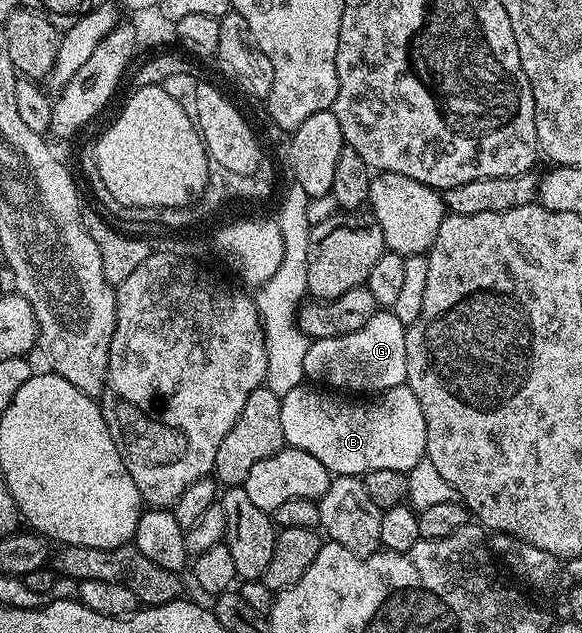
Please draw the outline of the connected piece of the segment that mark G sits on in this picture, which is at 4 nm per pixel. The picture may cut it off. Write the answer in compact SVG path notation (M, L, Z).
M379 310L352 334L314 340L304 357L305 379L350 394L381 394L390 388L401 388L406 384L408 370L406 329L394 311Z

